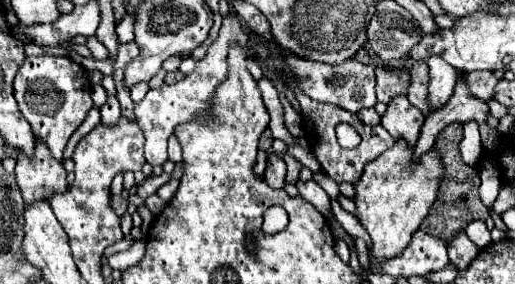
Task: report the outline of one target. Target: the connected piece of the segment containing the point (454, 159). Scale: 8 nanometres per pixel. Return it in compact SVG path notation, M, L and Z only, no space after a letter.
M449 124L443 128L443 132L435 140L435 150L441 154L445 176L439 184L437 200L433 202L433 208L425 222L421 224L423 232L429 232L431 236L441 236L441 240L449 242L451 236L457 236L457 232L463 232L469 222L473 220L487 220L491 210L481 202L477 188L479 188L479 168L471 168L469 164L461 164L459 154L459 142L463 138L463 124Z

